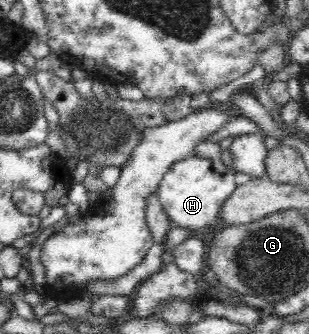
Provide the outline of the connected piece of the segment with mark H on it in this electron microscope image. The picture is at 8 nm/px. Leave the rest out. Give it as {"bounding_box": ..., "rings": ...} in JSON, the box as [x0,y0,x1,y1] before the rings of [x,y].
{"bounding_box":[158,156,236,231],"rings":[[[192,156],[176,161],[158,187],[158,198],[173,225],[197,231],[218,223],[218,215],[228,197],[236,191],[236,172],[216,159]]]}

